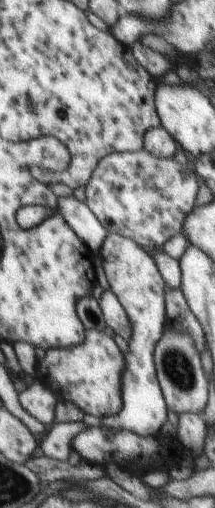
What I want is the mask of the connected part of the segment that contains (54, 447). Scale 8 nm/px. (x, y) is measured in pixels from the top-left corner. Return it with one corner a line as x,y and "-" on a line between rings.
85,422
80,423
56,423
50,433
42,440
41,449
44,455
59,462
70,459
73,450
73,439
76,435
88,431

